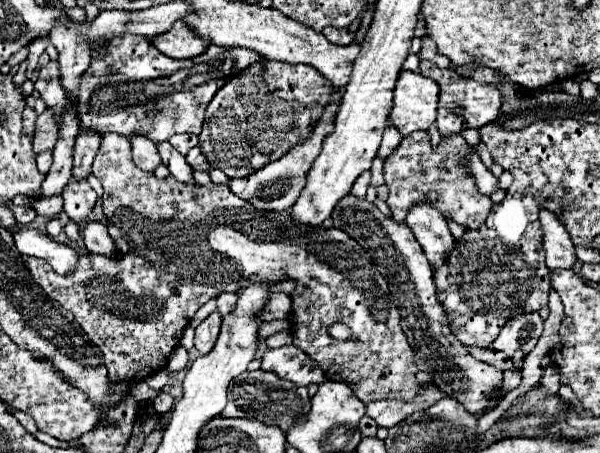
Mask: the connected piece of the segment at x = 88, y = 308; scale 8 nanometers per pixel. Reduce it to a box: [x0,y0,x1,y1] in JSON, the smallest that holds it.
[24,134,424,404]

